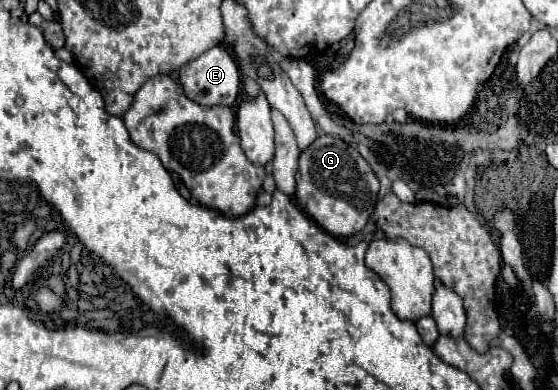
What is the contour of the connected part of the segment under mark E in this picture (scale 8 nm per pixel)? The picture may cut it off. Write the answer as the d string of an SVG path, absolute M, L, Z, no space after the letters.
M216 45L212 49L208 49L206 53L202 53L198 59L188 61L186 65L180 67L178 71L178 79L184 87L184 93L206 107L212 105L234 105L234 101L240 94L241 73L236 65L236 61L232 59L230 51L224 45Z

